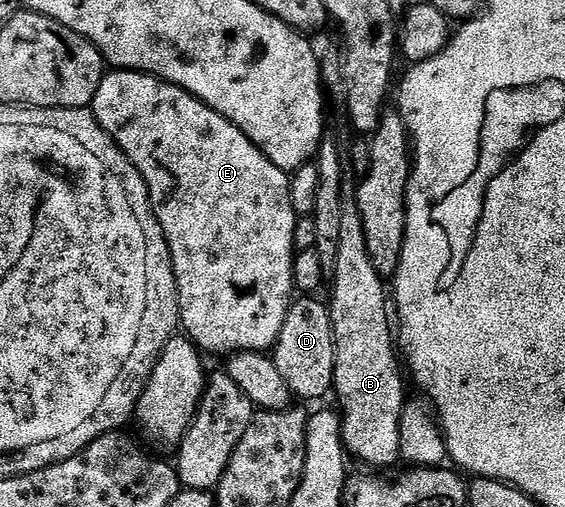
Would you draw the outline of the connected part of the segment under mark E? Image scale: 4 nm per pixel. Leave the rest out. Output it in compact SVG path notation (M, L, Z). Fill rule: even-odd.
M109 71L98 86L98 94L94 94L90 111L96 115L96 120L102 126L102 130L106 130L106 134L112 137L117 148L126 153L129 162L139 170L146 182L152 212L156 216L156 221L162 226L162 234L170 250L172 269L177 284L177 304L180 307L179 327L183 335L187 336L201 353L213 352L221 358L238 351L264 354L275 349L276 339L282 330L282 322L286 322L288 309L294 303L292 261L298 248L296 245L298 217L290 202L289 173L274 166L274 162L270 162L270 158L266 158L266 154L262 154L262 150L258 150L258 146L254 146L254 142L250 142L250 138L246 138L246 134L238 130L238 126L234 126L222 114L218 114L210 106L203 104L197 96L192 96L186 90L168 84L157 76L149 76L147 72Z

